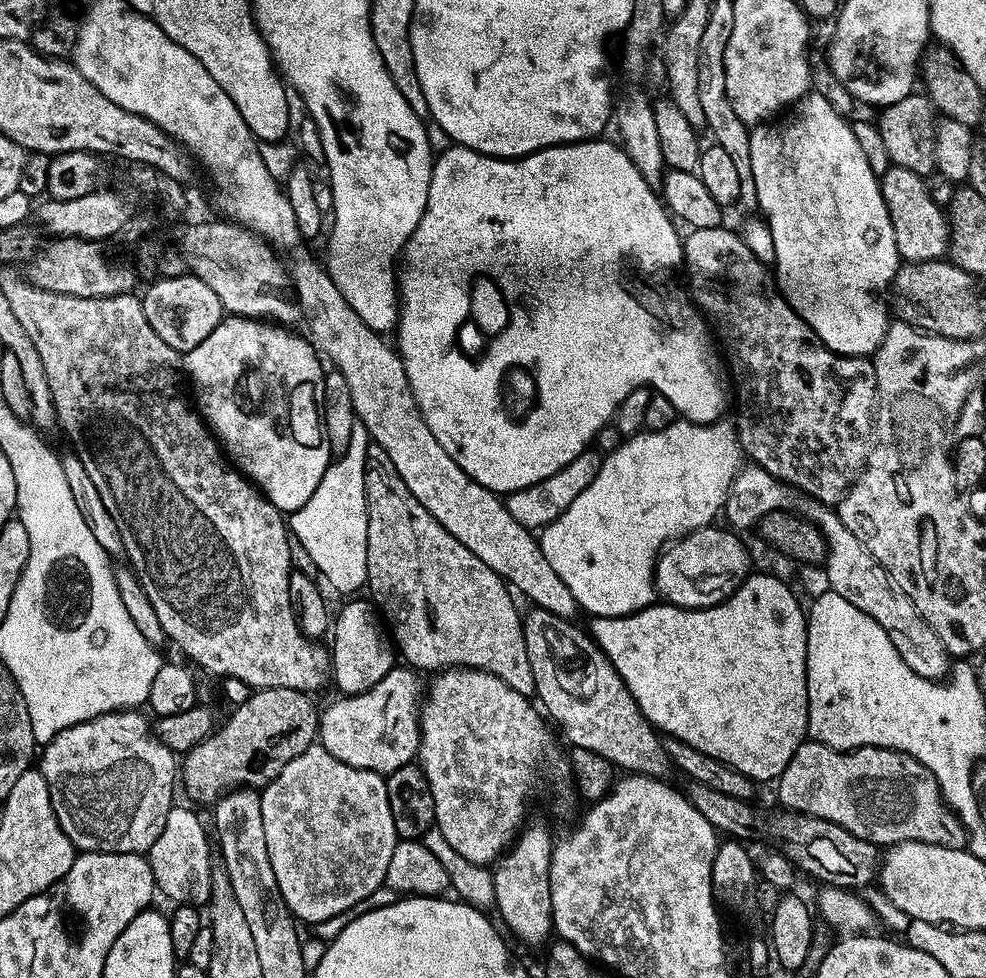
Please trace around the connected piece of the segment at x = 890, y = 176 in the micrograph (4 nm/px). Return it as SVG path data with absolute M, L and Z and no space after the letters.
M890 166L879 181L901 261L922 263L941 259L950 248L950 229L945 209L928 192L924 177L914 174L914 170Z

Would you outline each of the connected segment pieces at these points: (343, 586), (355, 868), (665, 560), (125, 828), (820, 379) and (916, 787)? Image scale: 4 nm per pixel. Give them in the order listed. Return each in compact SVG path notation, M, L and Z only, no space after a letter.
M357 422L354 430L350 434L350 446L345 452L339 453L338 459L329 464L326 474L322 474L322 482L318 482L318 490L314 490L314 494L310 494L310 502L306 502L306 506L302 506L297 512L291 513L290 516L290 532L298 542L302 542L302 546L306 546L306 554L310 564L313 564L322 575L328 579L328 584L332 588L337 588L340 592L352 592L348 594L356 594L356 592L365 587L368 575L366 574L366 534L368 533L368 503L366 502L366 482L364 481L364 467L366 466L366 450L370 443L368 431L364 425Z
M313 746L278 774L260 792L262 830L266 830L266 850L274 870L280 897L297 921L314 926L334 914L350 910L362 898L370 898L374 890L385 887L387 866L398 841L394 830L394 814L390 814L387 779L379 772L362 770L338 762L334 754Z
M716 527L694 530L661 551L656 562L656 590L667 603L678 608L713 608L715 604L721 604L732 593L738 591L742 581L753 571L748 548L740 544L739 538L736 537L739 535L727 527L724 527L725 529Z
M136 710L123 712L107 712L105 716L99 716L93 720L87 720L81 724L70 726L62 730L48 744L43 745L42 755L38 760L38 771L44 775L50 792L50 802L54 806L54 814L62 826L62 830L70 838L70 842L80 852L139 852L146 854L154 842L158 842L158 834L162 834L162 826L166 826L166 814L174 807L172 800L172 787L178 784L178 756L165 745L160 744L150 731L150 724L140 717Z
M727 226L719 228L694 228L683 237L684 263L688 268L688 280L692 283L691 295L695 303L702 309L703 315L714 325L715 335L726 353L726 364L731 375L740 383L740 424L738 423L738 439L741 449L753 456L755 463L764 467L772 476L777 476L785 484L799 490L805 497L818 500L829 506L839 505L845 492L852 487L857 476L864 470L868 462L870 445L874 440L874 417L878 412L878 389L876 387L876 366L867 356L840 356L832 352L816 336L811 326L798 315L783 295L774 287L773 277L764 269L762 261L756 257L757 253L749 248L743 239L740 240Z
M808 738L778 778L785 809L826 818L863 840L891 846L921 840L964 848L966 829L946 803L936 776L910 754L893 748L854 748L840 752Z

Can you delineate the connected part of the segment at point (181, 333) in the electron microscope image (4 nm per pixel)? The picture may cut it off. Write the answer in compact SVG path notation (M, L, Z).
M177 274L164 276L157 284L148 288L148 293L143 293L142 303L146 322L154 326L154 334L166 342L178 353L194 350L198 342L202 342L225 319L224 304L218 300L218 294L206 286L197 276L191 274Z

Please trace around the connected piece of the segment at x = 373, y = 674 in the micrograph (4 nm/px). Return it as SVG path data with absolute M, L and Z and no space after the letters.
M352 598L348 604L344 605L337 618L333 619L330 628L330 637L332 636L332 644L330 643L330 659L332 662L331 677L333 685L339 688L338 692L345 695L356 695L362 692L368 692L378 682L386 676L386 674L395 667L396 654L389 642L387 633L382 625L381 617L377 614L375 607L369 599L356 600L360 598Z

